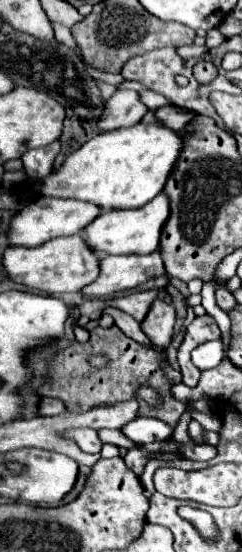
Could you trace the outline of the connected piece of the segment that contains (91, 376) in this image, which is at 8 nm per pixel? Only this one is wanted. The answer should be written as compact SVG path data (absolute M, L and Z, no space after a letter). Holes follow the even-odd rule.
M97 326L95 330L91 330L91 338L85 344L75 342L73 346L65 348L59 358L53 364L53 380L49 380L43 388L37 390L37 394L41 396L53 396L53 398L61 398L67 404L67 410L71 412L83 412L91 406L99 406L99 404L109 404L109 402L121 402L121 400L135 400L137 398L137 388L151 384L151 388L159 390L161 396L161 404L159 406L149 406L143 404L141 414L143 416L155 416L159 420L165 420L167 424L177 424L179 416L185 410L185 404L175 400L169 392L171 382L165 378L165 374L159 370L161 360L165 360L165 352L155 352L147 346L137 344L135 340L127 338L117 326L103 330L101 326ZM103 354L109 362L103 368L95 368L89 364L91 356Z

